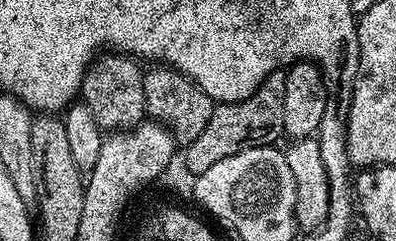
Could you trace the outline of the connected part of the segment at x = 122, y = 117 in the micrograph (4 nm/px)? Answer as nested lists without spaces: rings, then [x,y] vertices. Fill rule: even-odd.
[[[107,51],[95,58],[83,77],[82,100],[88,111],[97,119],[100,129],[104,131],[122,131],[132,129],[144,120],[145,91],[143,90],[144,70],[139,69],[140,62],[134,56],[124,55],[118,51]]]

